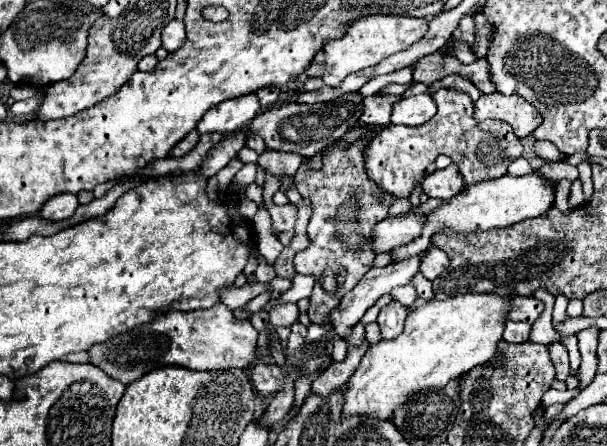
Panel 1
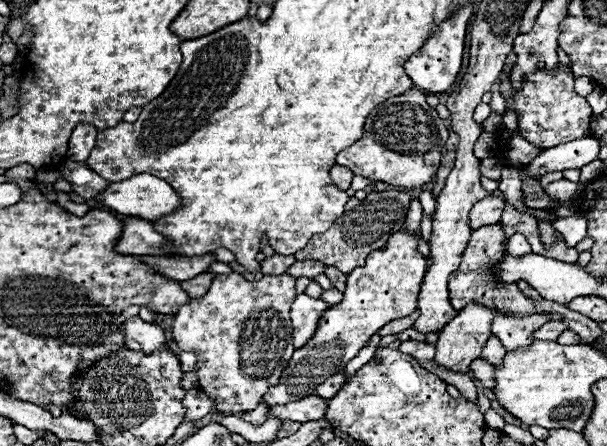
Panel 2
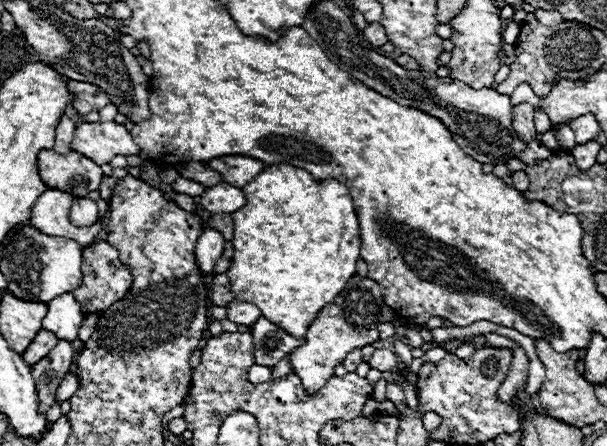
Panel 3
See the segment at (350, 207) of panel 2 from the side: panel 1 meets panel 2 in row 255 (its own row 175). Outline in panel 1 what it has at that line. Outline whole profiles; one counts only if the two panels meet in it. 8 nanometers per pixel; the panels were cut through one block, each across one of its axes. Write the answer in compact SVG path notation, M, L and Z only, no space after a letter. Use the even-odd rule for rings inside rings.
M368 136L368 140L356 140L348 146L342 146L340 140L338 146L322 152L322 168L314 170L310 168L310 160L304 160L296 170L296 188L302 198L312 202L312 218L308 222L310 246L294 256L294 268L296 274L312 274L316 278L308 310L310 322L314 324L328 324L330 312L340 304L342 296L374 266L376 252L372 248L372 226L390 214L388 210L394 202L394 196L380 192L380 188L368 180L364 168L364 148L372 142L372 138L374 136ZM340 268L346 270L344 284L336 284L336 292L326 292L320 284L322 272L332 270L338 274Z

